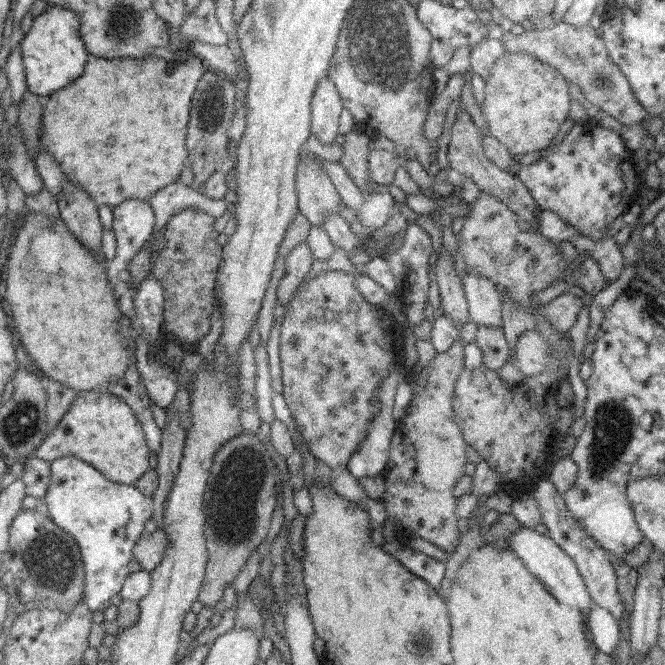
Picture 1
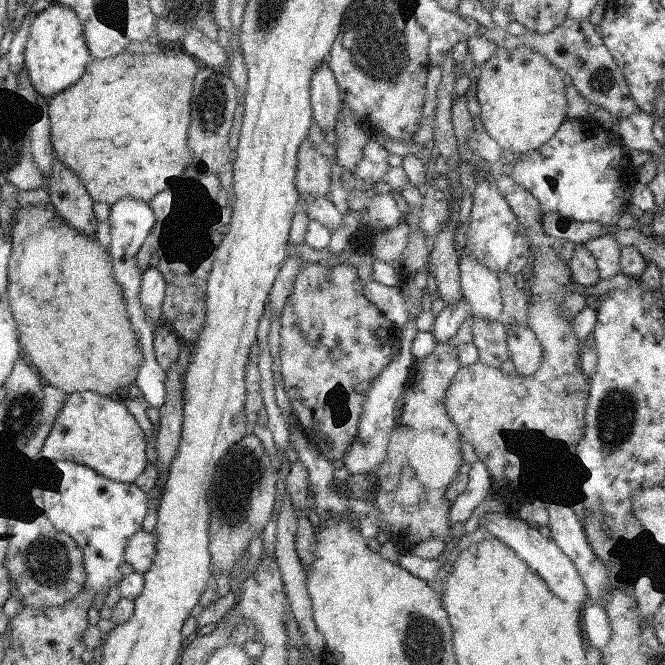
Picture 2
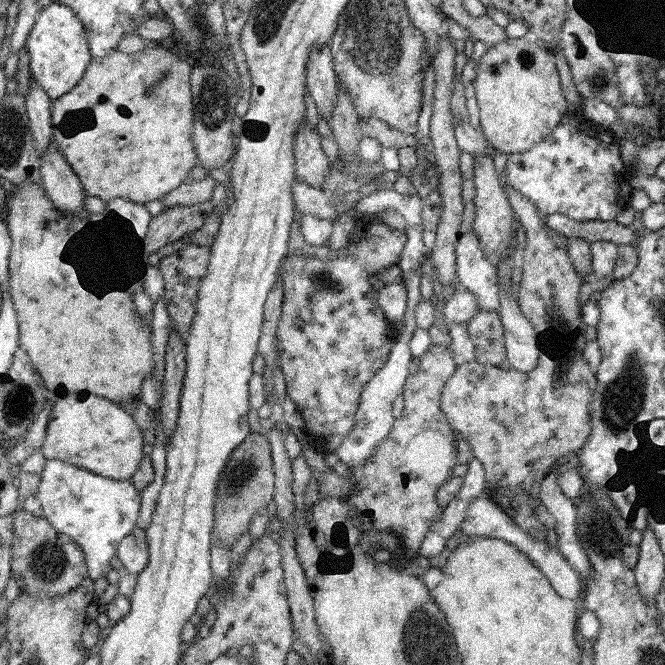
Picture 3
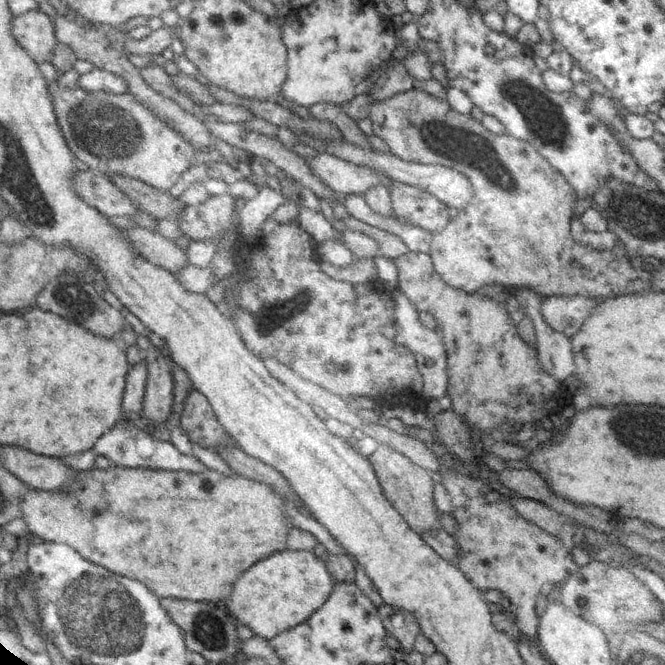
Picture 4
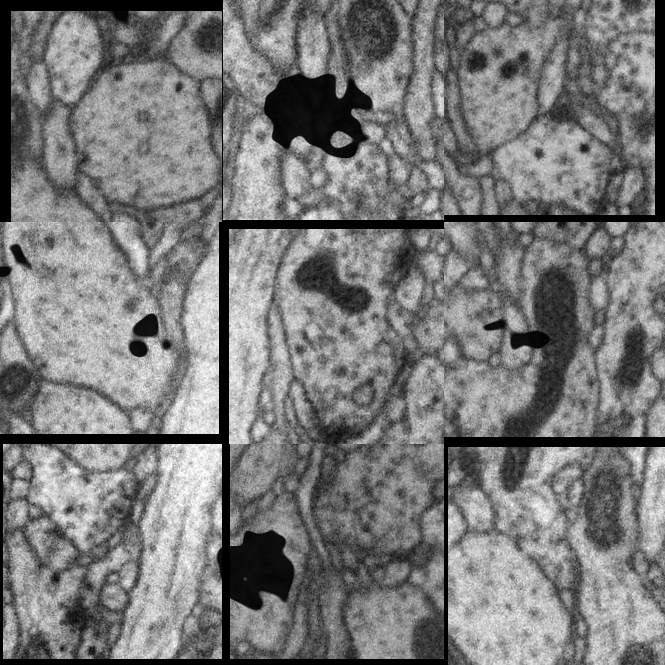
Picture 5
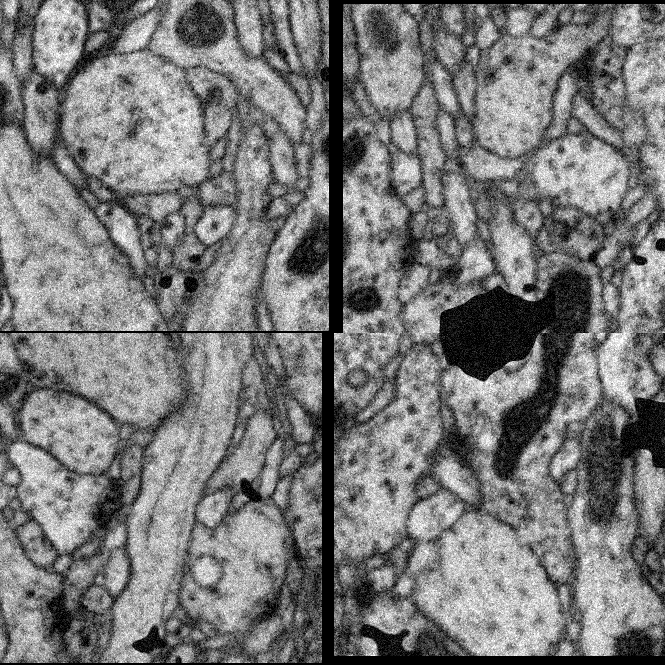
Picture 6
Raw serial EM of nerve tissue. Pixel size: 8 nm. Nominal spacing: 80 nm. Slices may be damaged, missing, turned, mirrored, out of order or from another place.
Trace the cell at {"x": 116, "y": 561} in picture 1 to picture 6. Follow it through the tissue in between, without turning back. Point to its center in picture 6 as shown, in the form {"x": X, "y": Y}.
{"x": 70, "y": 506}

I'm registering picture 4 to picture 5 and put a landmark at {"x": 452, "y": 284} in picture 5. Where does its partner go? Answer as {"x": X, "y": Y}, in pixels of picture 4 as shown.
{"x": 366, "y": 209}

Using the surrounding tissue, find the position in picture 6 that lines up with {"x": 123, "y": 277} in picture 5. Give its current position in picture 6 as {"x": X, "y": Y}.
{"x": 122, "y": 285}

